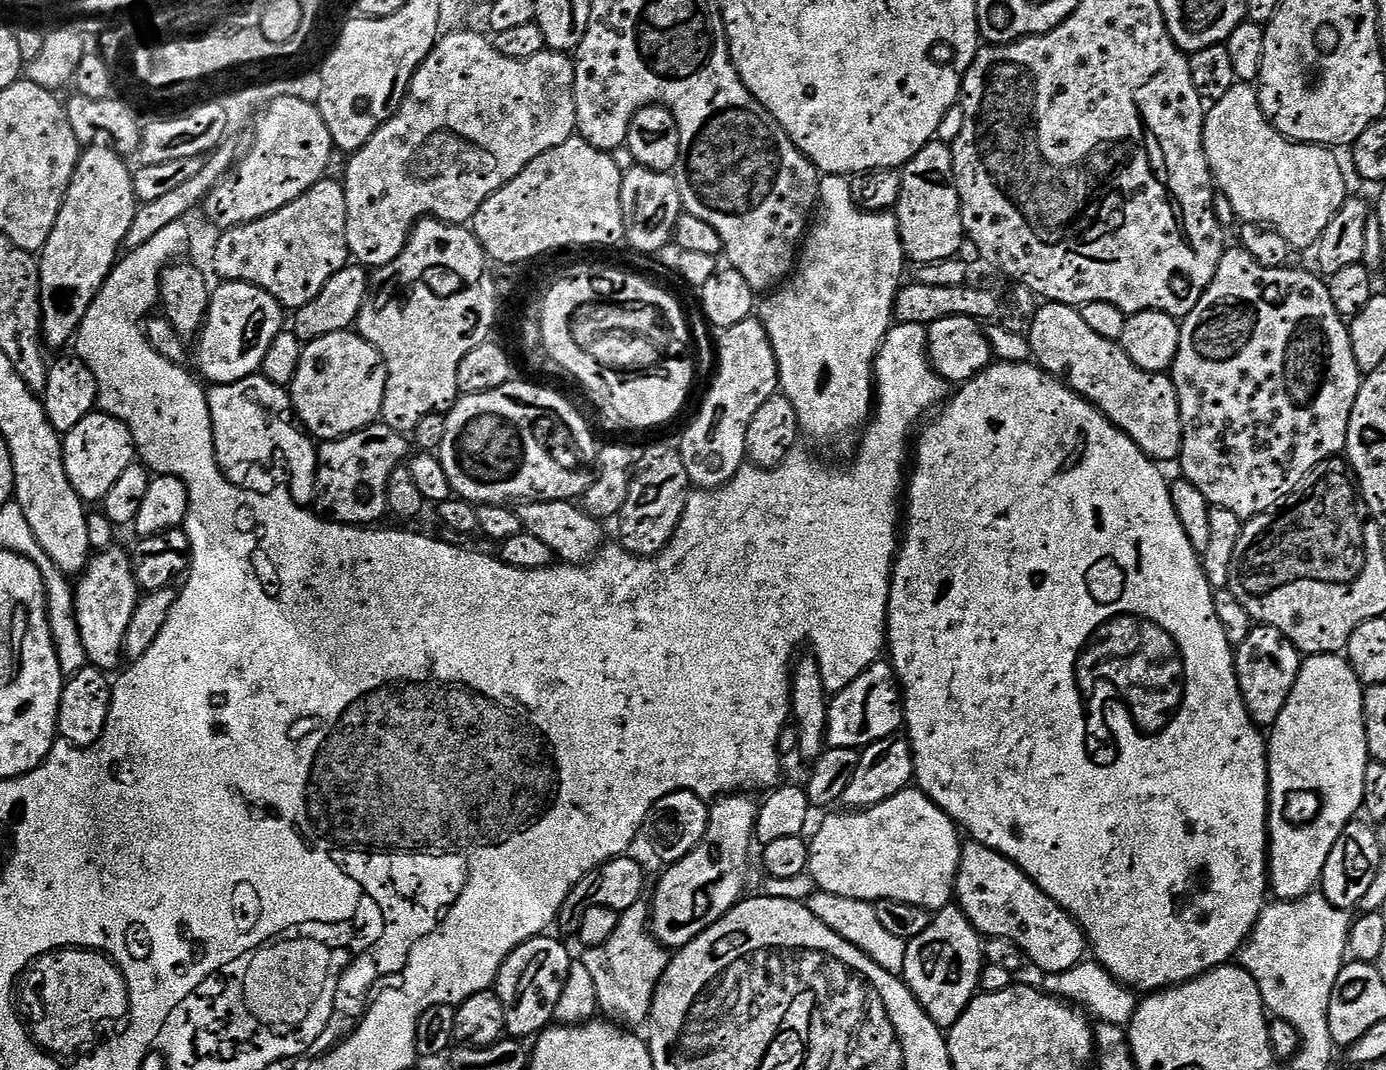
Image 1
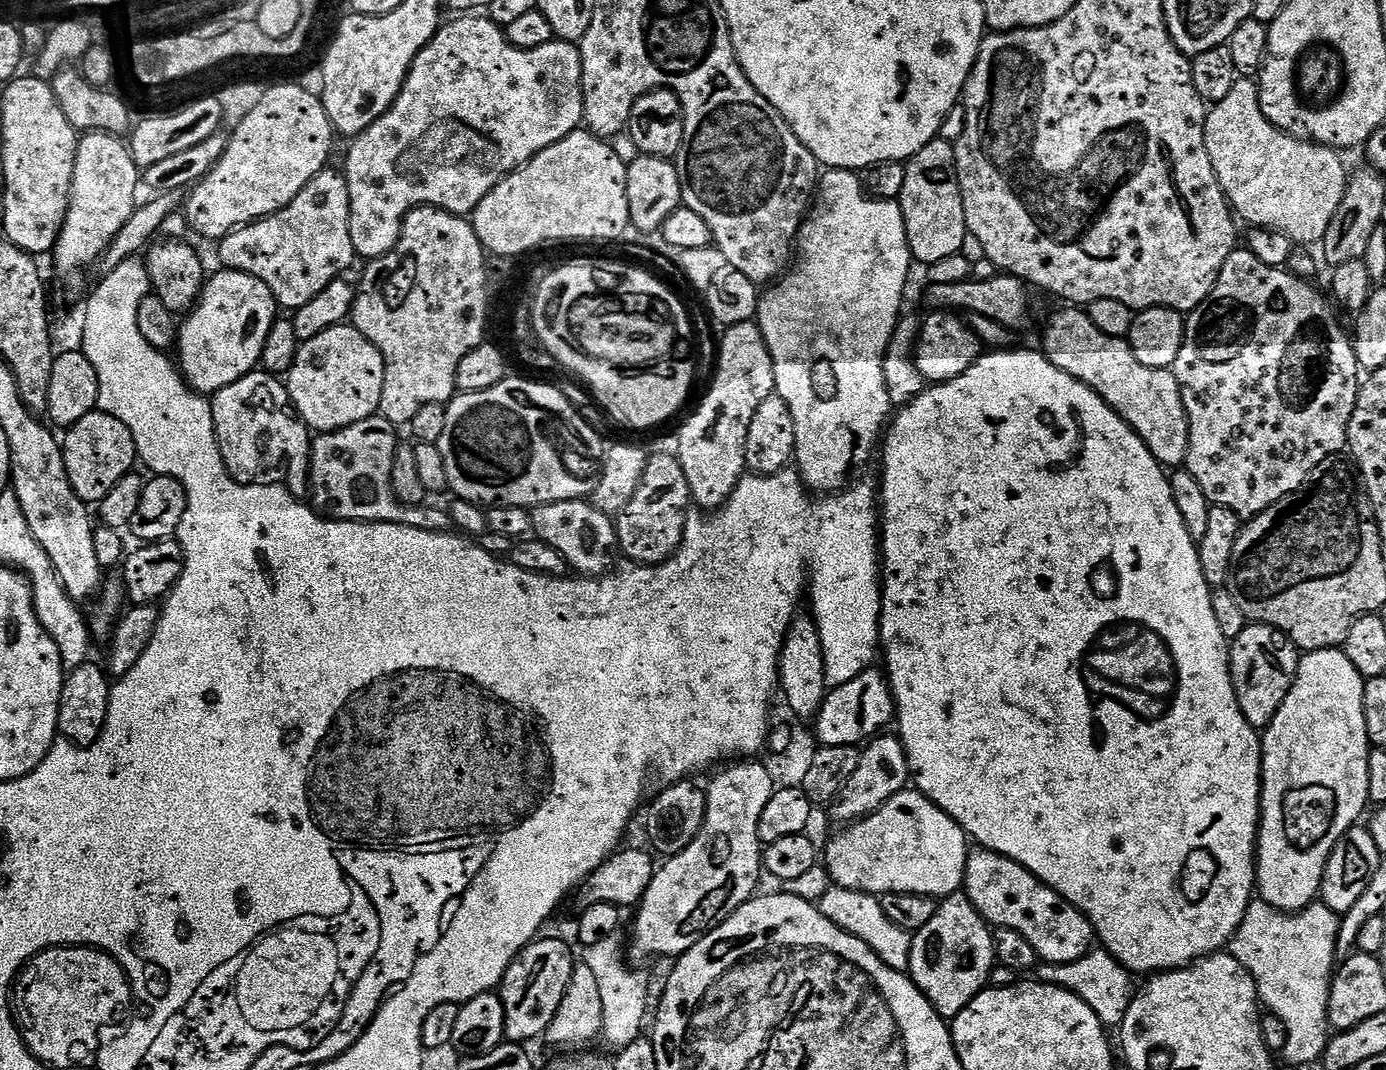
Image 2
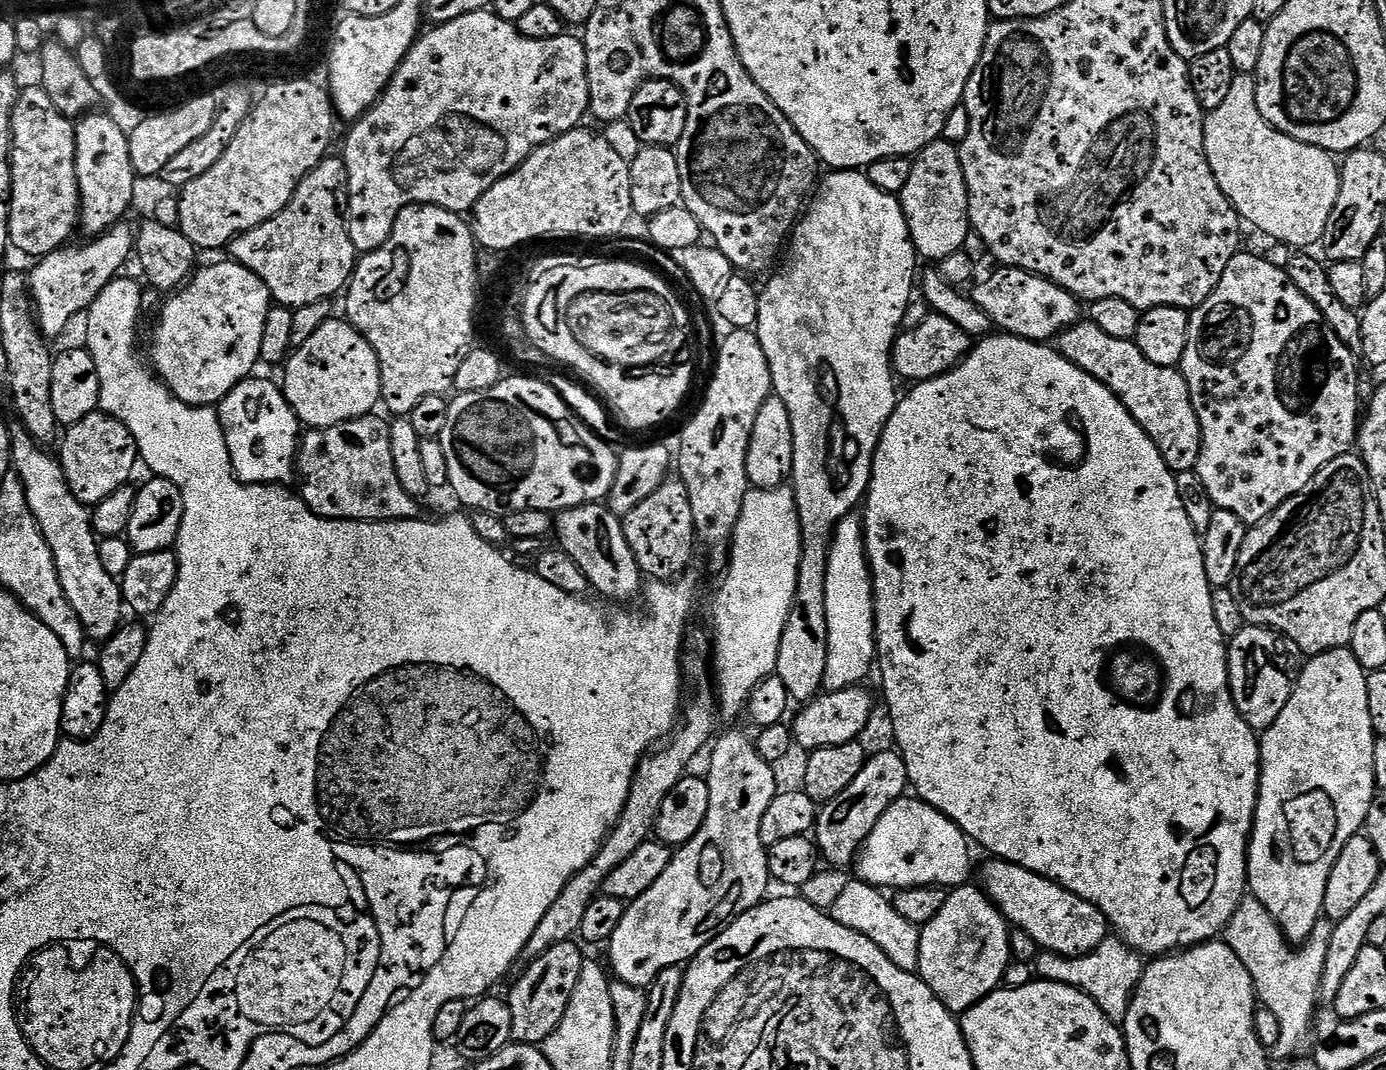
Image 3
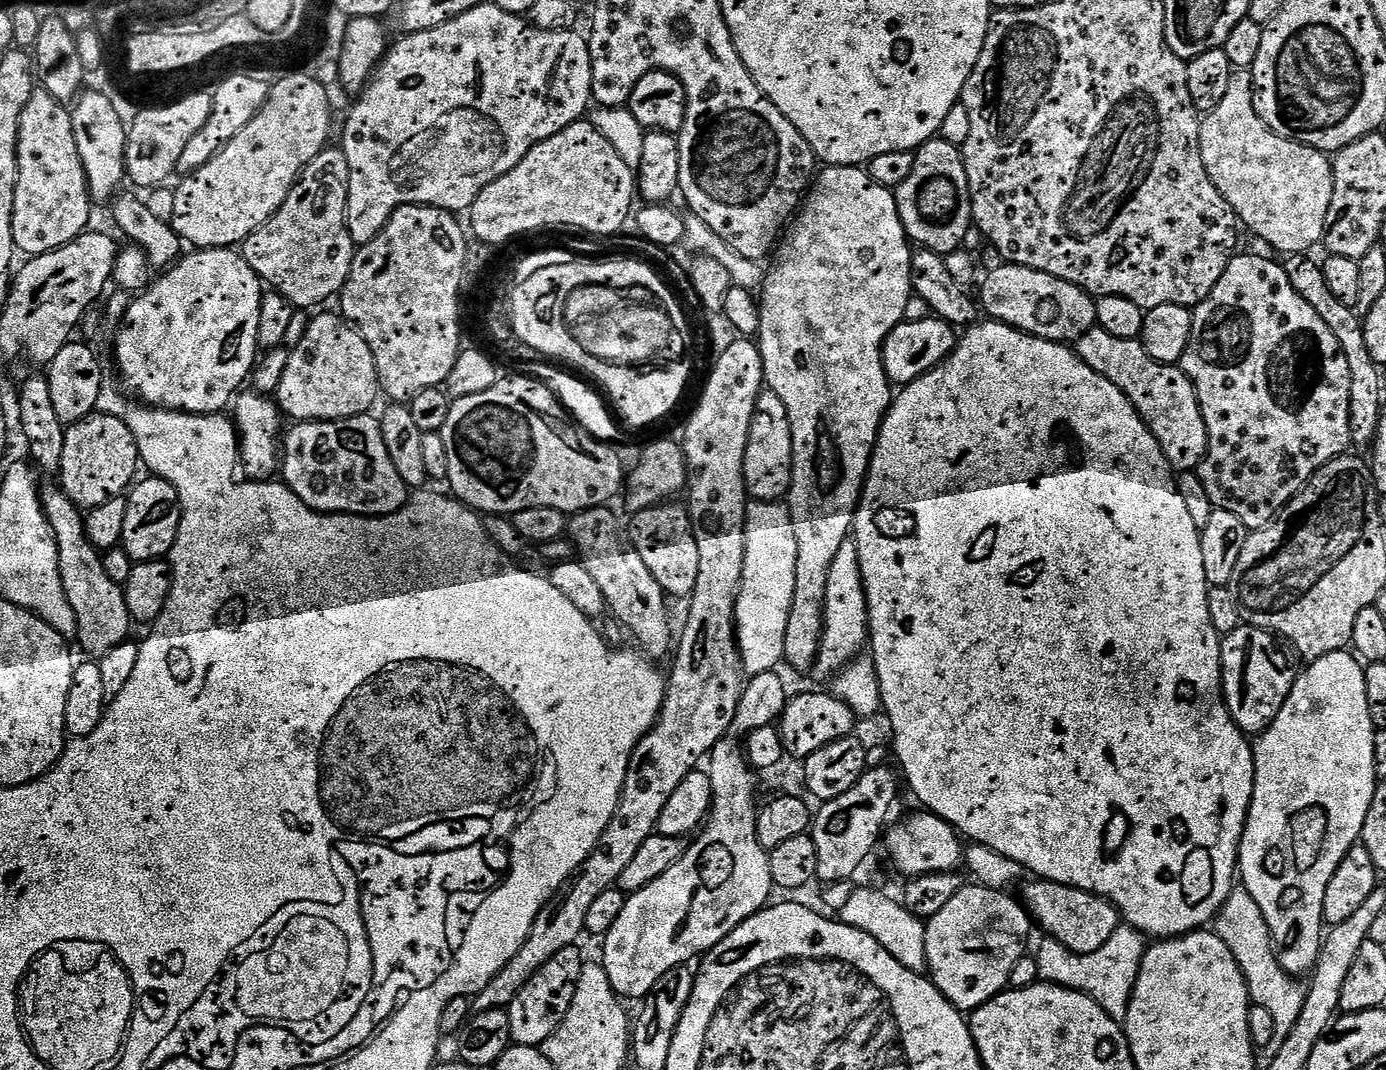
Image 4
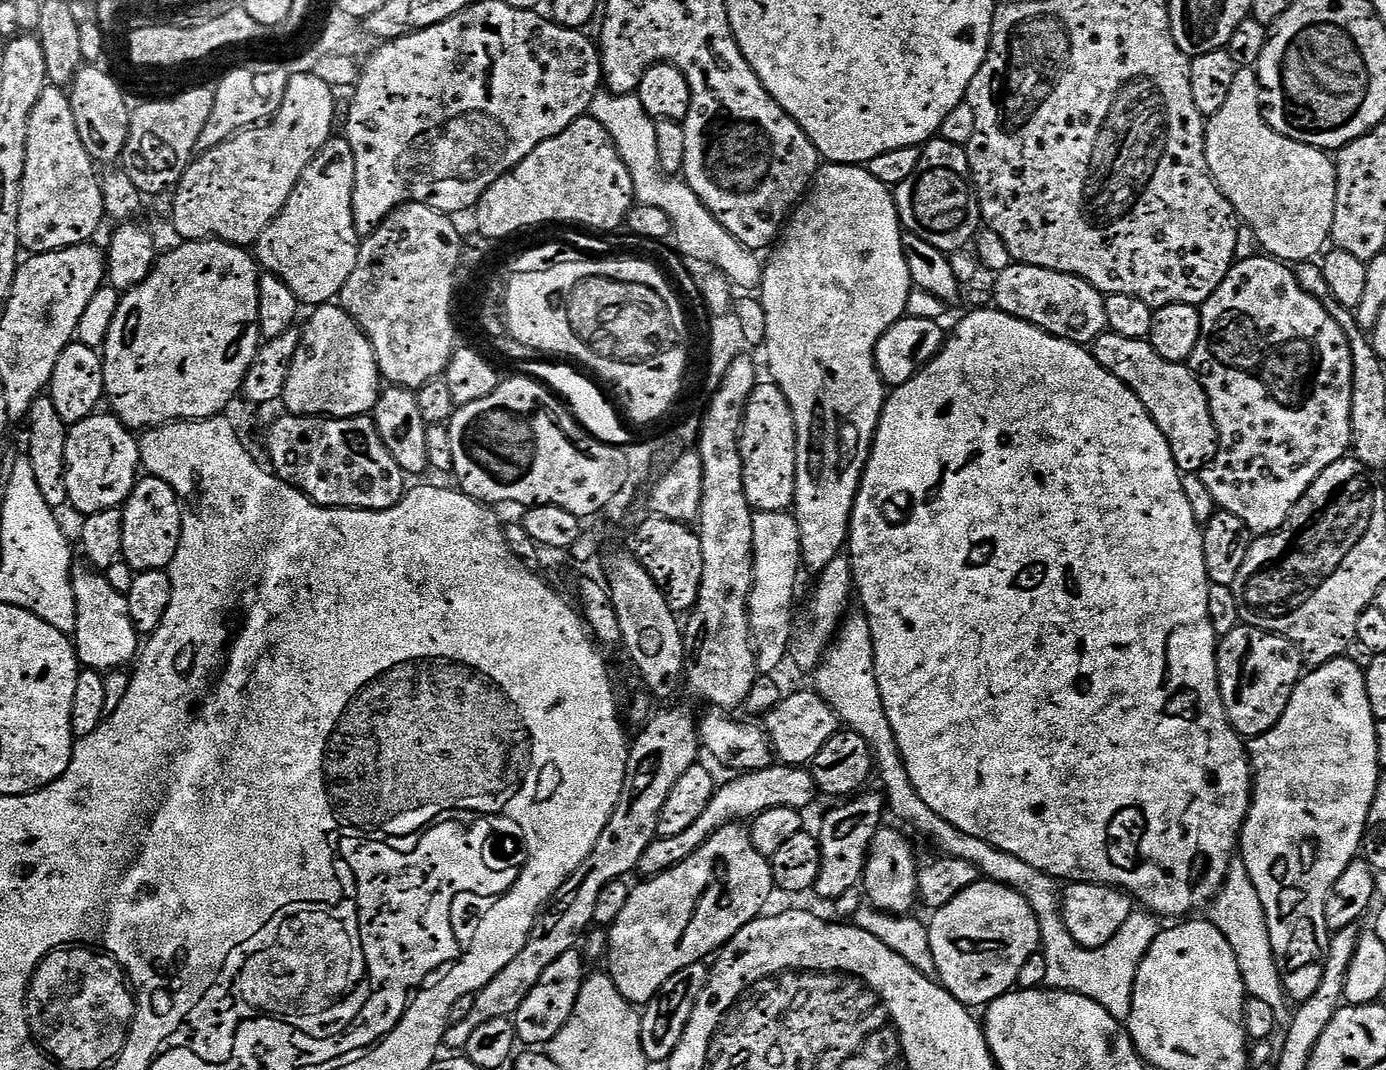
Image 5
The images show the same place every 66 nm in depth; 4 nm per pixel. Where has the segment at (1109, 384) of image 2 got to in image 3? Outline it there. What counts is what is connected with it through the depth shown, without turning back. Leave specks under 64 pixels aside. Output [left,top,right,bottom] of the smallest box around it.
[1058,319,1202,472]

